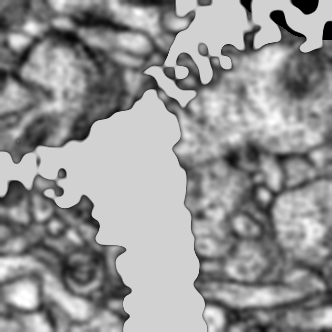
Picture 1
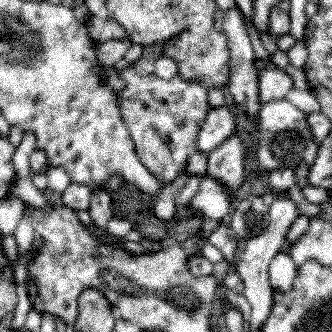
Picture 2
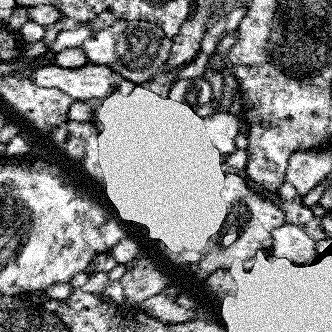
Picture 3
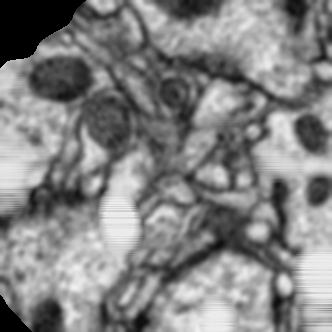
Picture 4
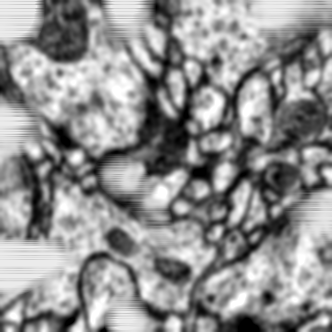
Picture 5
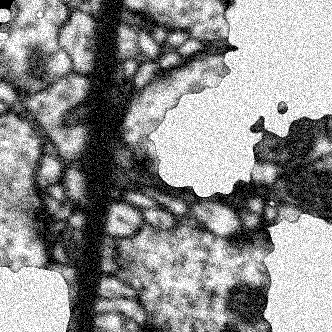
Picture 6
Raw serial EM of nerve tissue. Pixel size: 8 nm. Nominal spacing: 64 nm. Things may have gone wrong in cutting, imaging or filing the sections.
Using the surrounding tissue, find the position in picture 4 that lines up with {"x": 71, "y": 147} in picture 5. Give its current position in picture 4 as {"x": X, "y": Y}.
{"x": 280, "y": 291}

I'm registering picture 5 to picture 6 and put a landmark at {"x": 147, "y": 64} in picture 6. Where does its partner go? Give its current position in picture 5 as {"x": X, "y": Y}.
{"x": 68, "y": 161}

